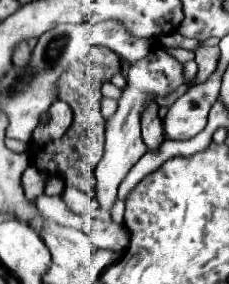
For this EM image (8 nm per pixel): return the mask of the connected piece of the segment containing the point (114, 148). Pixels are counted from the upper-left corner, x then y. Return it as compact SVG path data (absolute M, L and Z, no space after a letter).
M152 46L150 54L146 58L142 58L142 60L138 60L130 66L128 86L124 88L122 98L118 100L118 110L106 120L104 156L102 156L102 160L96 168L98 204L100 204L100 210L104 214L112 212L112 206L116 202L116 192L118 192L118 186L120 186L122 178L126 178L130 168L148 152L146 144L142 142L142 134L140 134L140 112L144 108L146 98L156 98L156 96L162 96L162 94L170 94L180 84L184 84L182 64L178 60L174 60L172 56L168 56L166 52L162 52L158 46Z

